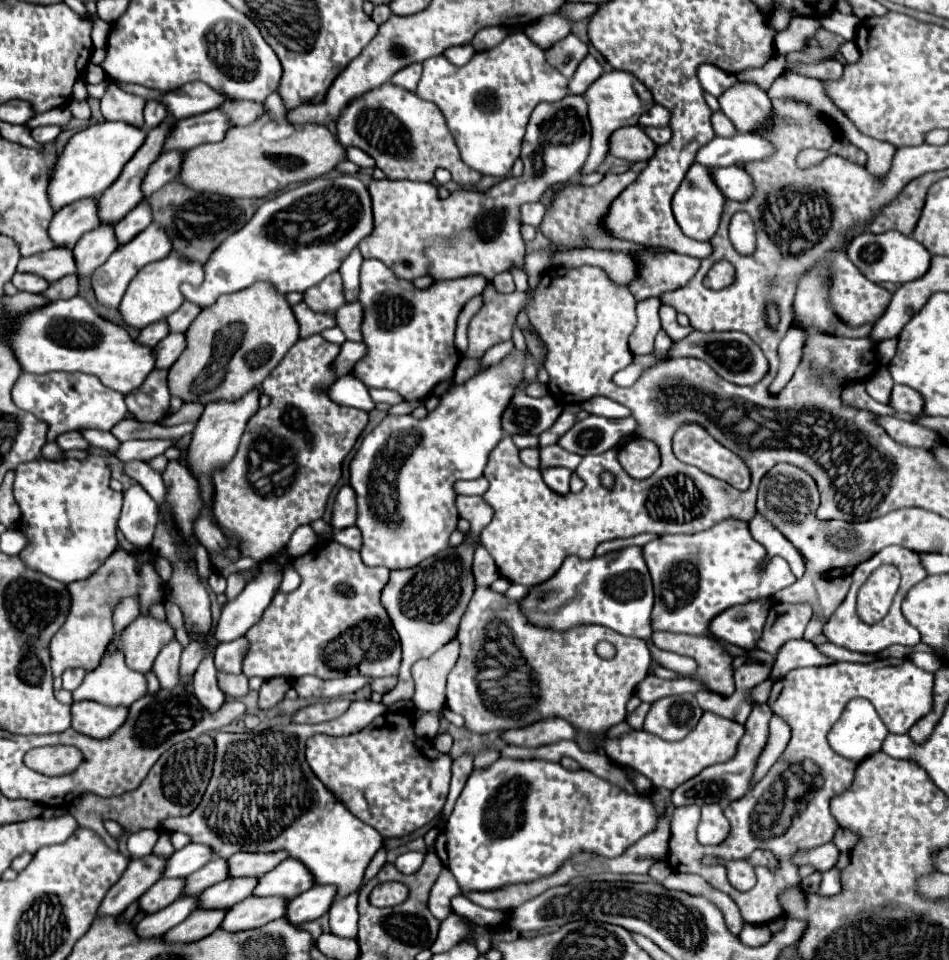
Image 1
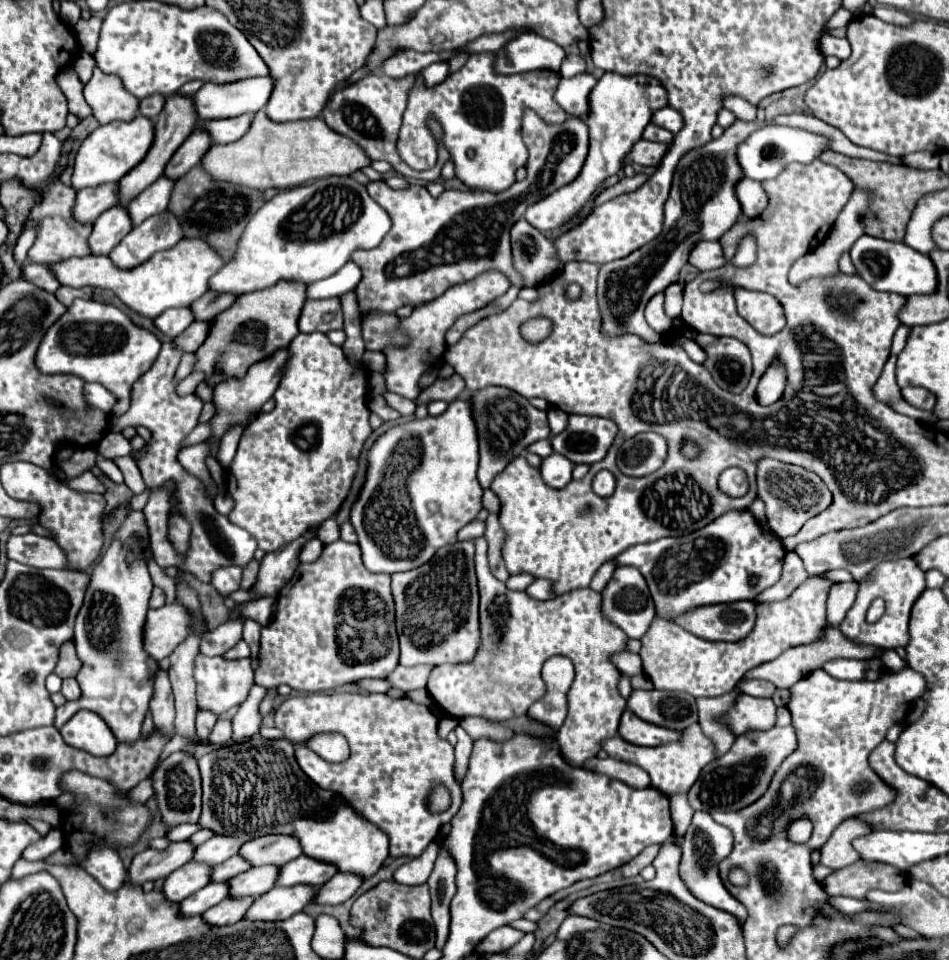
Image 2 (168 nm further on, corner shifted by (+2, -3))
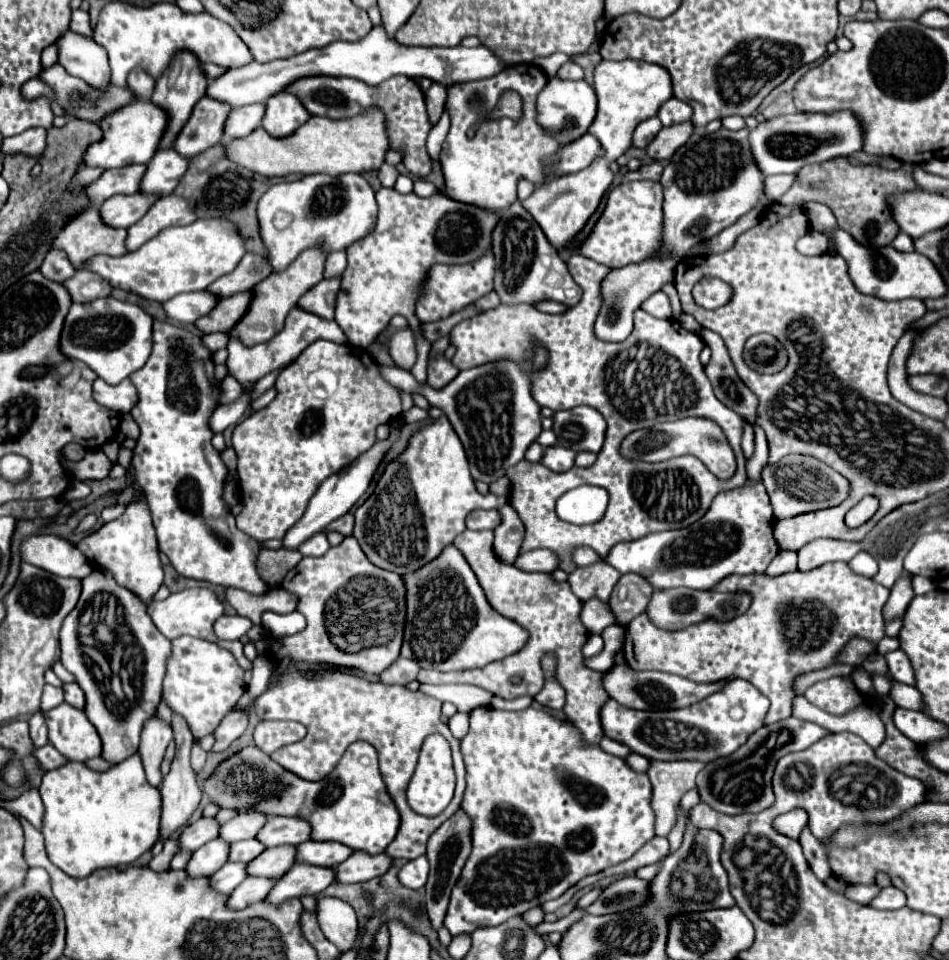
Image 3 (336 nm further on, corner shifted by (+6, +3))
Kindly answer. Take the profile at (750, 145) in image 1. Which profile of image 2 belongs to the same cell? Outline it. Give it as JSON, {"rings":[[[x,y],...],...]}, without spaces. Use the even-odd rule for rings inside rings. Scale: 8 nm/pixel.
{"rings":[[[765,125],[759,131],[751,133],[751,137],[739,145],[737,157],[745,177],[755,181],[765,181],[765,179],[775,179],[791,163],[803,163],[803,165],[811,163],[827,147],[829,147],[829,139],[819,133],[811,133],[797,127],[785,127],[785,125]]]}

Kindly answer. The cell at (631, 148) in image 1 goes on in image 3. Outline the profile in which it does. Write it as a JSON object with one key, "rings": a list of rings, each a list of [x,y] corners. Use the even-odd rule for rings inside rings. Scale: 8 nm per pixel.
{"rings":[[[689,121],[679,123],[679,125],[671,125],[671,127],[663,127],[657,133],[657,137],[645,147],[645,151],[655,161],[669,159],[683,145],[683,141],[689,139],[691,133],[693,133],[693,125]]]}

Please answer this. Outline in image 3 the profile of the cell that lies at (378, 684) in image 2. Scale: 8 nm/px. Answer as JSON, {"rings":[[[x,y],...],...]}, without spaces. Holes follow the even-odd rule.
{"rings":[[[399,657],[389,669],[385,669],[381,673],[381,683],[387,683],[387,685],[407,685],[409,681],[417,679],[417,671],[419,671],[419,665],[415,661]]]}

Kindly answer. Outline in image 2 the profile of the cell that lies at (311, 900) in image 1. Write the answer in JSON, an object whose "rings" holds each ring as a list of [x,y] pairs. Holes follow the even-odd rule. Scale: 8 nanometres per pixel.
{"rings":[[[339,871],[323,887],[319,887],[315,901],[321,905],[339,905],[339,903],[347,901],[349,897],[353,897],[355,891],[361,887],[361,883],[363,883],[363,877],[359,877],[355,873]]]}

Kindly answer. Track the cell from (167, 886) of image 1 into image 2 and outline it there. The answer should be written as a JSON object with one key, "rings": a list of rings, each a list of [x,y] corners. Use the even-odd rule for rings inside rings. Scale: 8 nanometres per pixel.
{"rings":[[[197,861],[179,867],[165,879],[165,885],[163,885],[165,897],[175,903],[183,901],[185,897],[193,895],[195,891],[211,883],[211,871],[213,871],[211,865],[197,863]]]}

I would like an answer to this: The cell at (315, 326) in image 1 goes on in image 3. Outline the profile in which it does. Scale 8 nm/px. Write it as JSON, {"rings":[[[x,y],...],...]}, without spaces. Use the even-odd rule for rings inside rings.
{"rings":[[[327,279],[327,281],[317,283],[313,289],[309,289],[299,299],[297,305],[307,313],[313,313],[313,315],[323,317],[327,321],[333,321],[337,293],[339,293],[339,279]]]}

